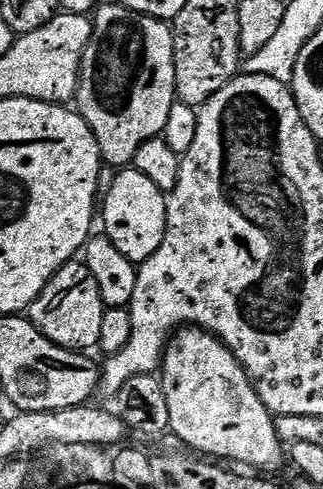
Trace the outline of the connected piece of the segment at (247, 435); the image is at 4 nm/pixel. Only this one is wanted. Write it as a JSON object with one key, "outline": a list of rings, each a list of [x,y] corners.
{"outline":[[[196,326],[178,329],[169,339],[165,357],[159,363],[159,377],[163,392],[167,392],[167,409],[171,411],[169,430],[179,441],[186,442],[190,451],[226,463],[242,462],[245,466],[258,466],[261,470],[277,470],[284,462],[286,465],[287,450],[277,435],[274,414],[266,408],[263,400],[259,400],[253,379],[247,376],[239,360],[235,360],[232,352],[215,335],[207,330],[199,330]]]}

